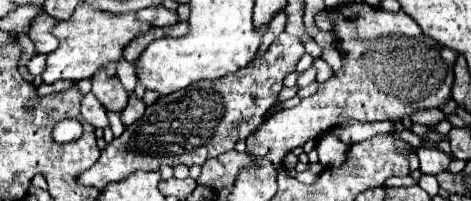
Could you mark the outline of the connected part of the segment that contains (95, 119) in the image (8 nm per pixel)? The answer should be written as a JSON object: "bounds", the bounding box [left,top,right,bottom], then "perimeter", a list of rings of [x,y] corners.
{"bounds":[80,93,108,127],"perimeter":[[[86,93],[80,101],[80,113],[82,117],[92,125],[92,127],[108,127],[108,117],[106,117],[106,109],[102,109],[102,105],[98,105],[98,99],[92,93]]]}

